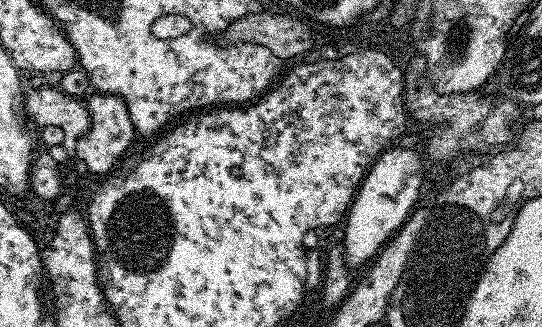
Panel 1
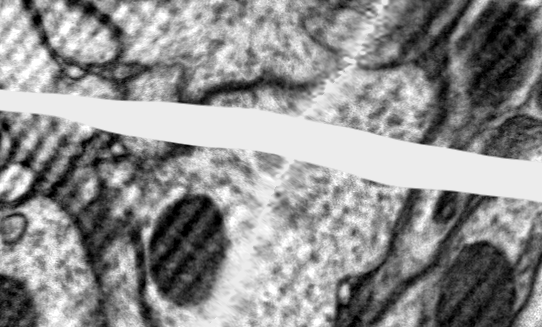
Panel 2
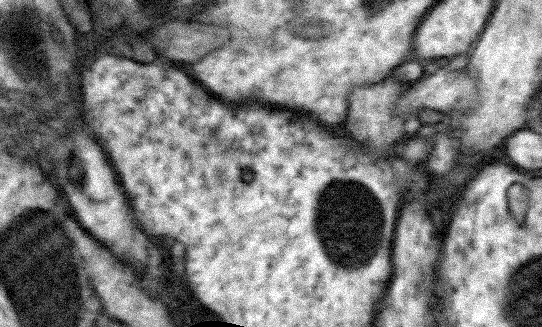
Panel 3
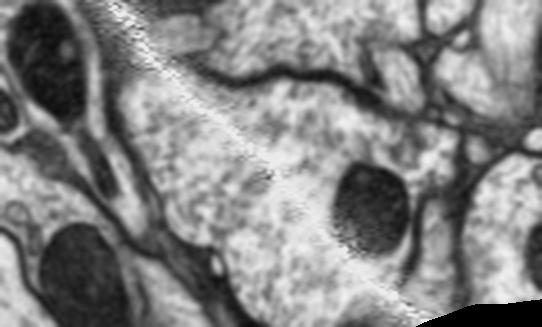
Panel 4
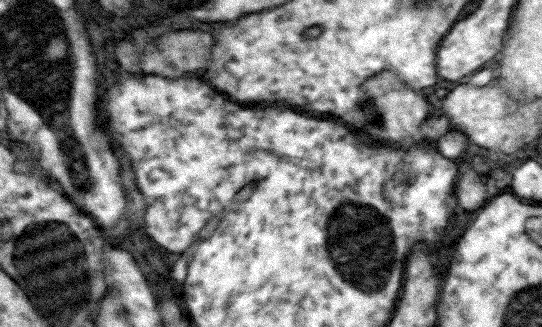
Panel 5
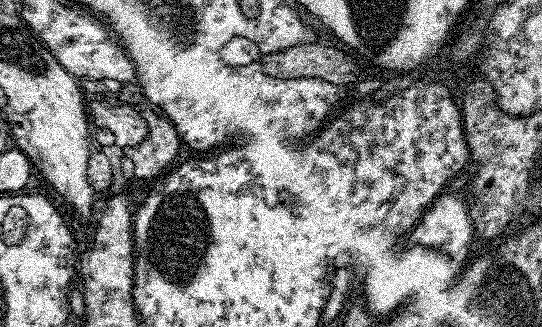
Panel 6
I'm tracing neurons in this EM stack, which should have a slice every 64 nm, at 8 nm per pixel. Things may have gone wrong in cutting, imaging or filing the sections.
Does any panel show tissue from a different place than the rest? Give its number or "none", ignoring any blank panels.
none

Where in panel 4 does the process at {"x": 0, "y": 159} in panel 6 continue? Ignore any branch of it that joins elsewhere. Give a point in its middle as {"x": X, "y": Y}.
{"x": 541, "y": 140}

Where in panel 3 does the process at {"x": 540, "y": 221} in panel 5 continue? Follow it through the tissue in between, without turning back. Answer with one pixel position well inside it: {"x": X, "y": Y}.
{"x": 518, "y": 199}

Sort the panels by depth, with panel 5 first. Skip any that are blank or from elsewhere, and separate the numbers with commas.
5, 4, 2, 3, 1, 6

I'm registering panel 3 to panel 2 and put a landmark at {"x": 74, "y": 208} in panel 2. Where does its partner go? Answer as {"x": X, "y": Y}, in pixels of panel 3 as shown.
{"x": 460, "y": 179}

